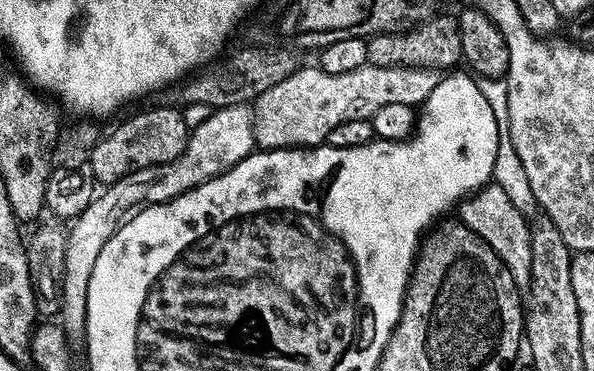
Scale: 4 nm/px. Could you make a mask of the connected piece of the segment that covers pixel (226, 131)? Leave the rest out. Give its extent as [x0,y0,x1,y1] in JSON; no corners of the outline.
[61,104,256,341]

